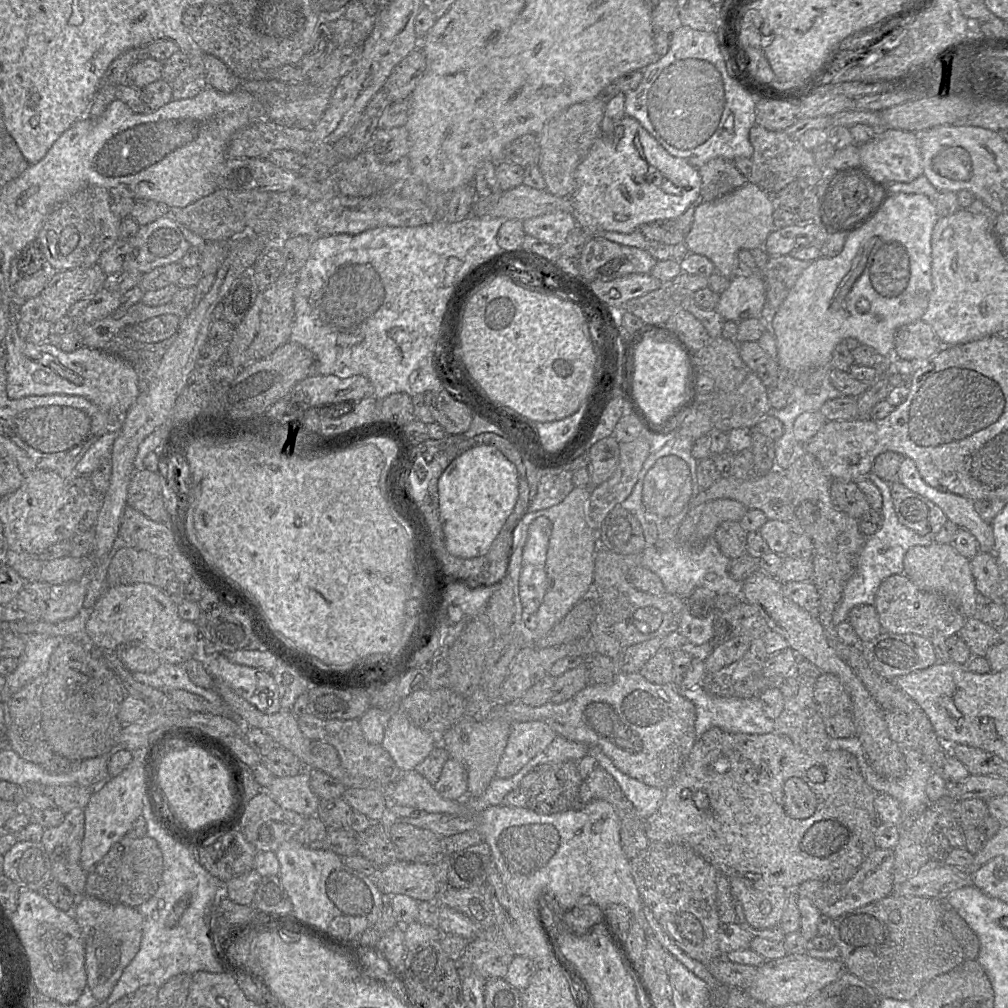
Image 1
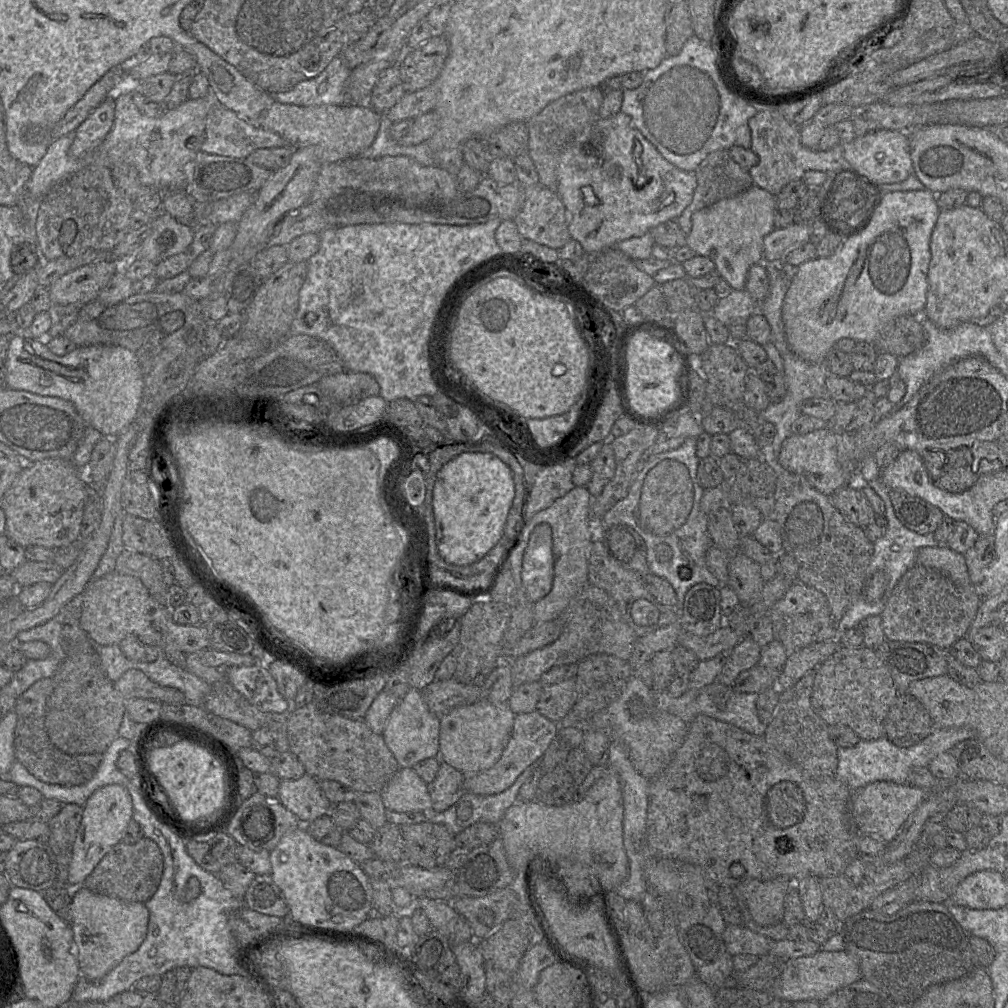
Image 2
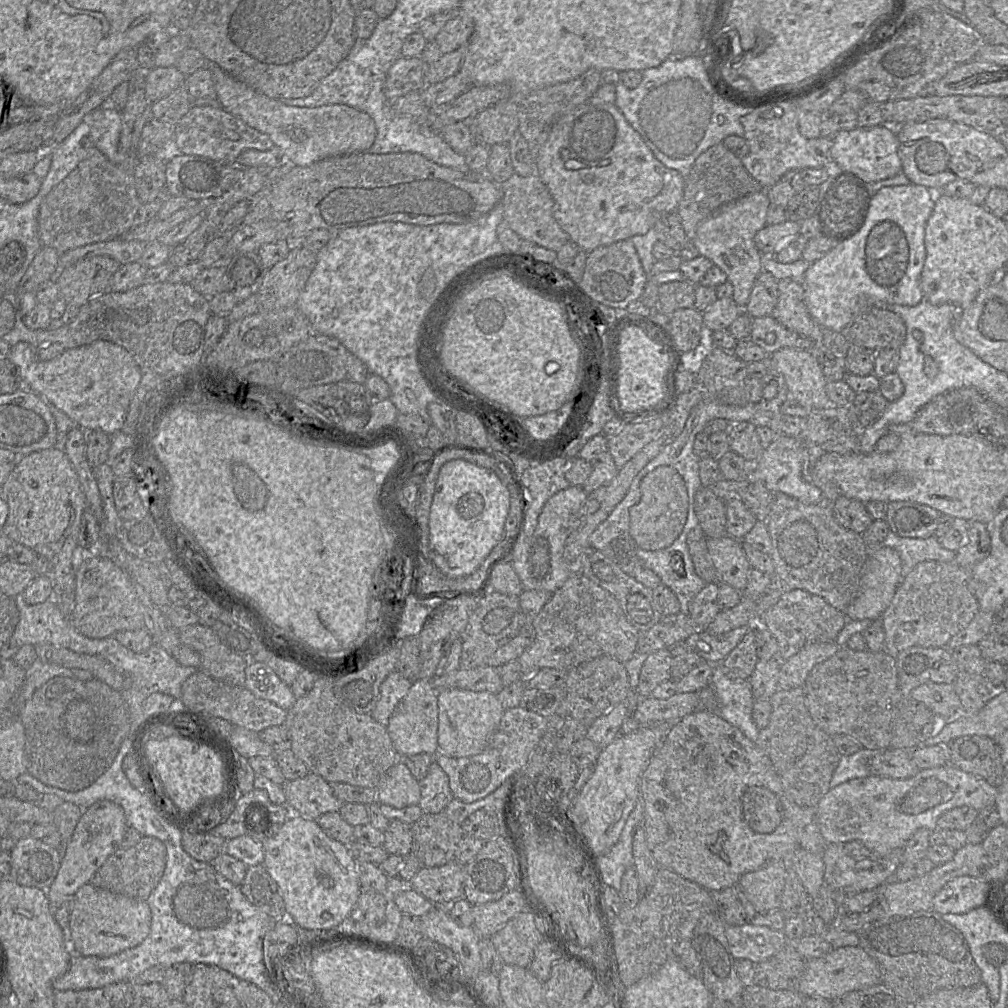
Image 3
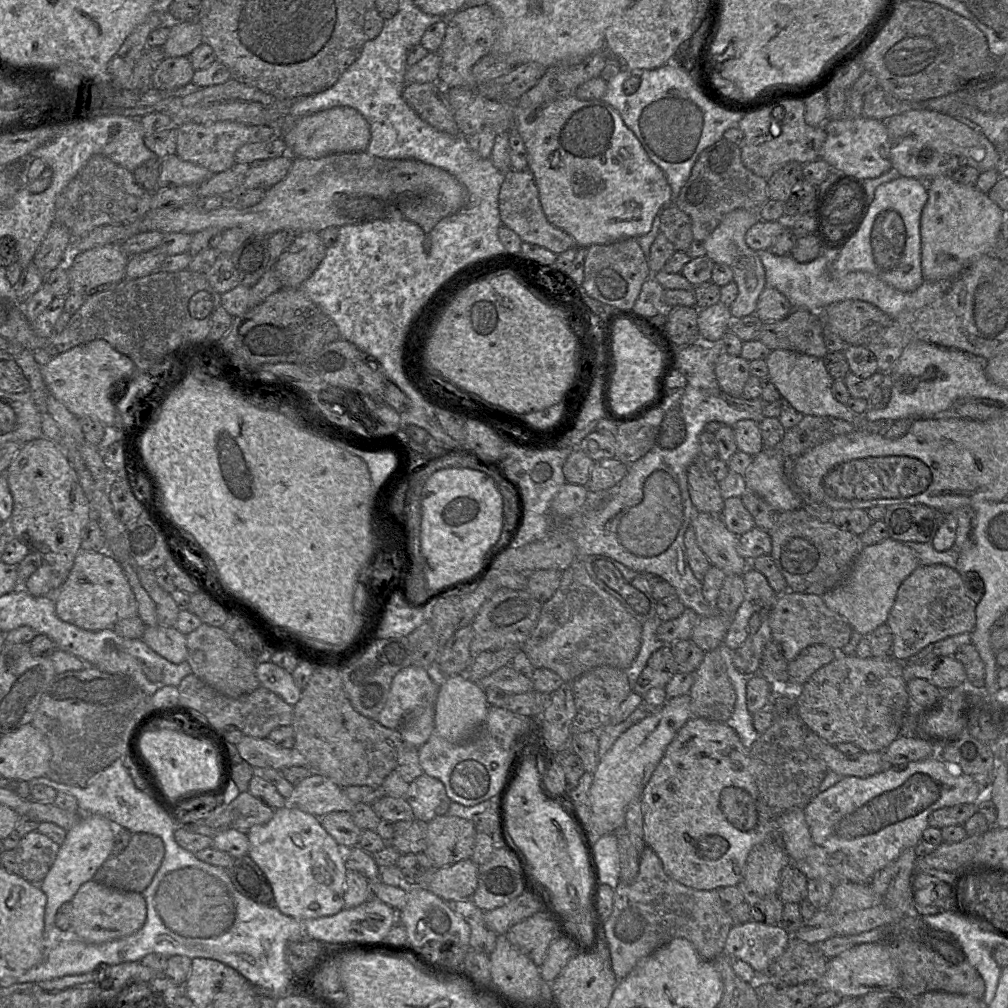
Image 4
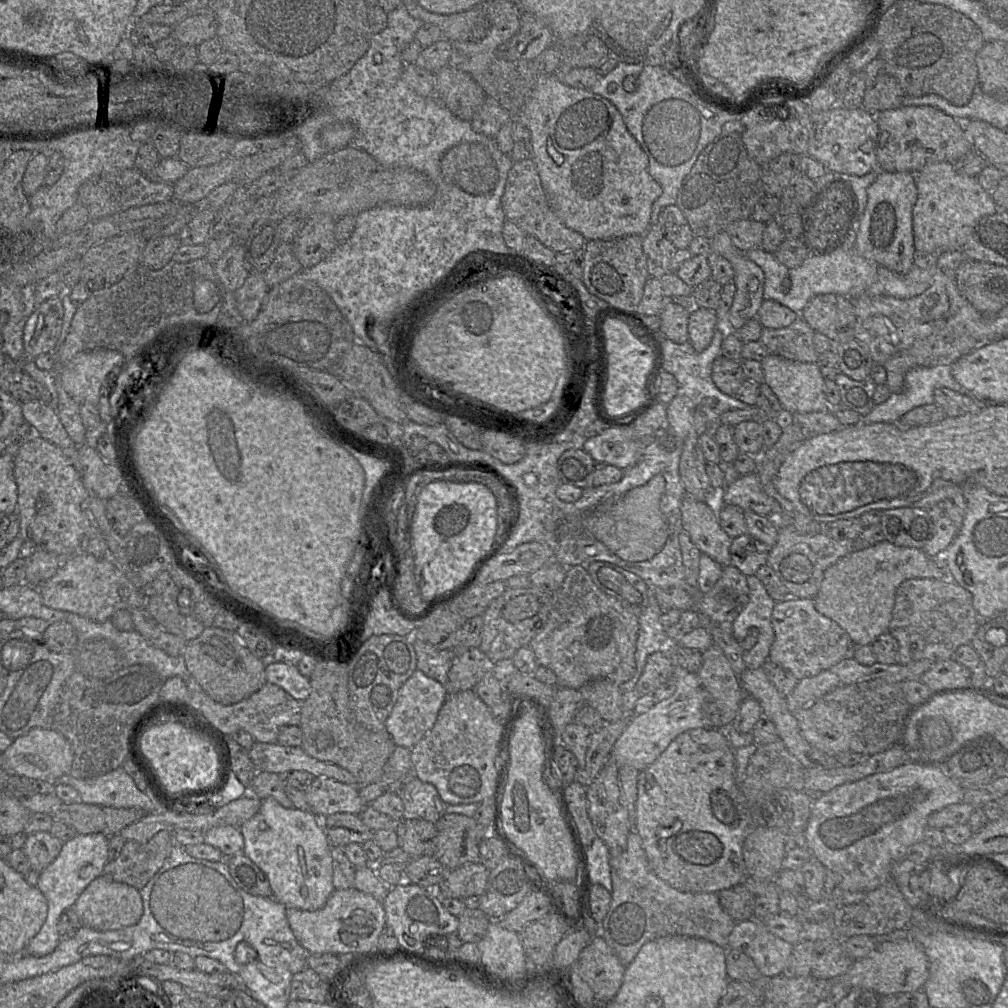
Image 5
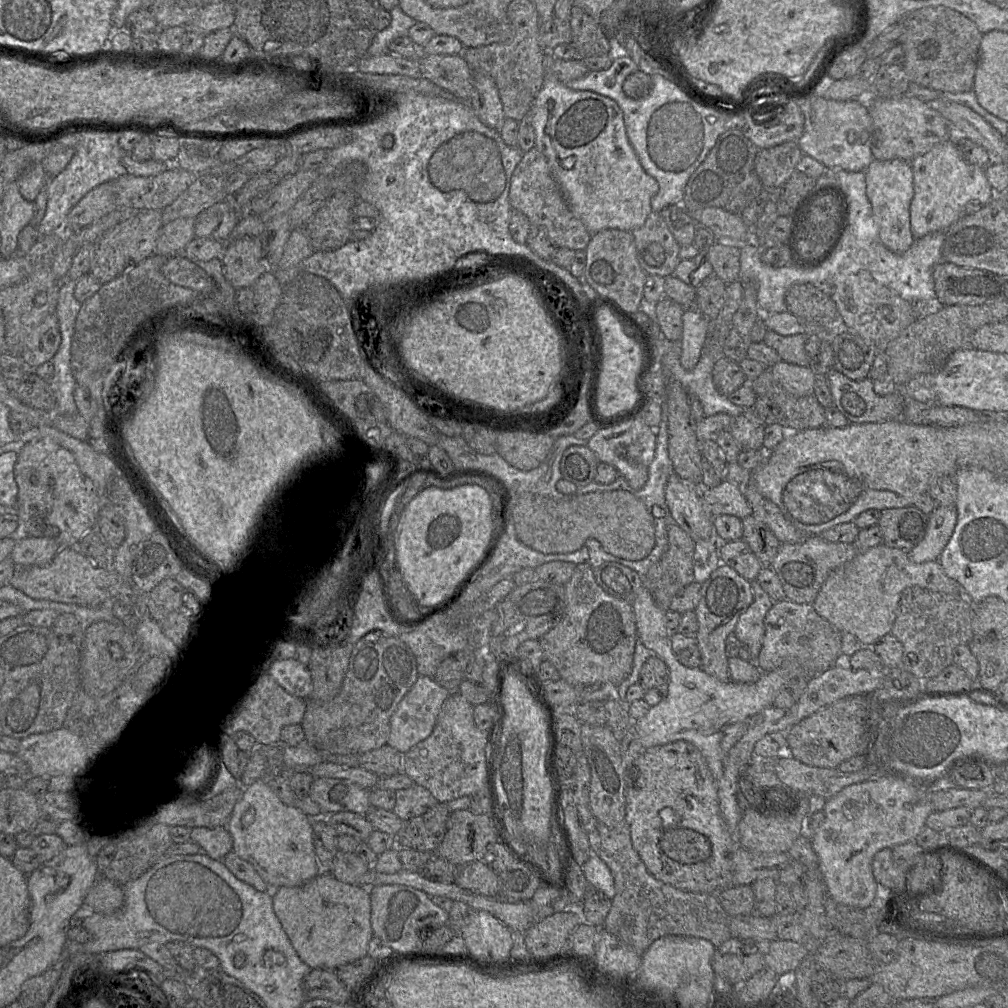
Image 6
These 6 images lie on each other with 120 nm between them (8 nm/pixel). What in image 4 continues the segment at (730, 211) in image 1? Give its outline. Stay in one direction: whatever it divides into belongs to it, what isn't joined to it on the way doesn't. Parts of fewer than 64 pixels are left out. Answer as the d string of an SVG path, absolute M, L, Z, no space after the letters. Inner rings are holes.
M737 209L728 213L704 240L706 255L714 263L729 266L733 272L733 282L737 286L737 297L729 307L732 319L740 319L755 313L758 299L766 287L765 269L758 252L751 249L746 241L747 231L758 222L758 213Z

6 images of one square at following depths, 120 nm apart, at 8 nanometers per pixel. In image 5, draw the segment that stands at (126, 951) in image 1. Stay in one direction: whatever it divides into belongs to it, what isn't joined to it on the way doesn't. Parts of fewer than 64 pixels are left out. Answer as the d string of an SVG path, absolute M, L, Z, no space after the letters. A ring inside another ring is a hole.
M101 875L80 894L74 904L74 910L83 926L95 930L117 930L139 922L143 914L143 901L138 889Z

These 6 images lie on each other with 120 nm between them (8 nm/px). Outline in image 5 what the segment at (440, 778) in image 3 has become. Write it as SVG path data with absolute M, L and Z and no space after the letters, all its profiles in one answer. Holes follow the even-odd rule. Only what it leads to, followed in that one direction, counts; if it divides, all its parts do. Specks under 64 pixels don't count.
M416 776L404 781L396 794L404 805L403 819L424 819L435 823L445 812L436 787Z

